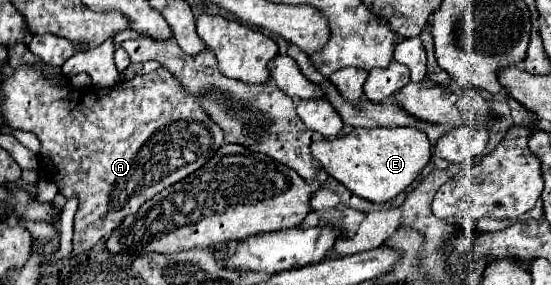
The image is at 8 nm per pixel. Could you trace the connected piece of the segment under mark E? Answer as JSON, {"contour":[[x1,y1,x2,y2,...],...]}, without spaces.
{"contour":[[351,128,351,132,347,136,339,136,339,138,323,138,319,142,311,144,311,154,315,160,321,162,323,170,333,176,335,180,339,180,341,184,345,184,353,194,371,200,371,202,387,202,391,198,395,198,401,190,405,190,421,172,421,168,429,162,431,158,431,142,427,138,425,132,417,130,417,128]]}

